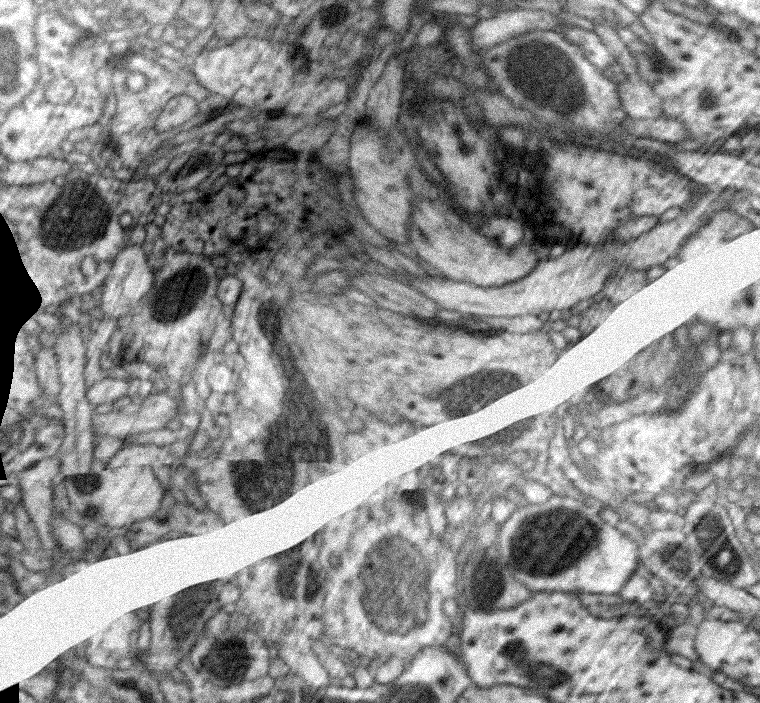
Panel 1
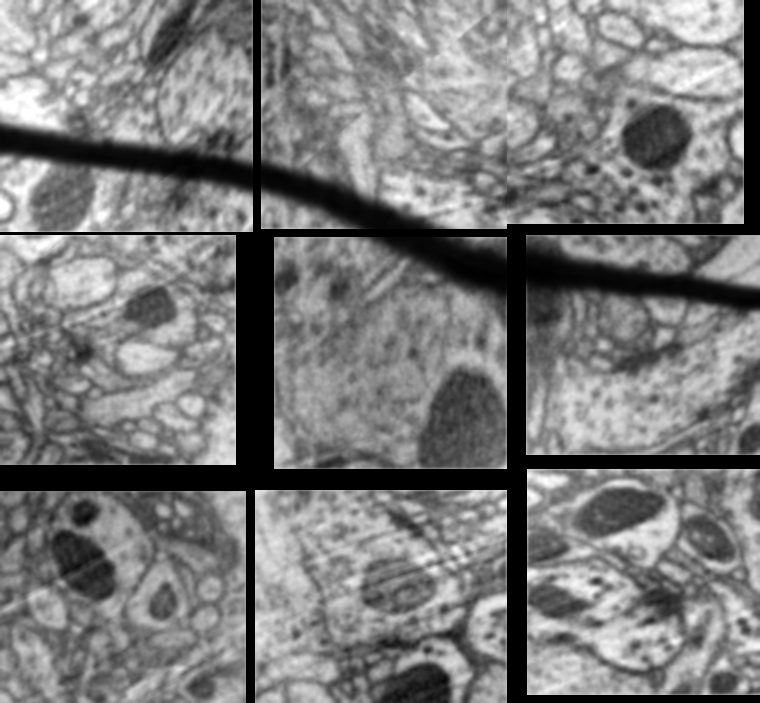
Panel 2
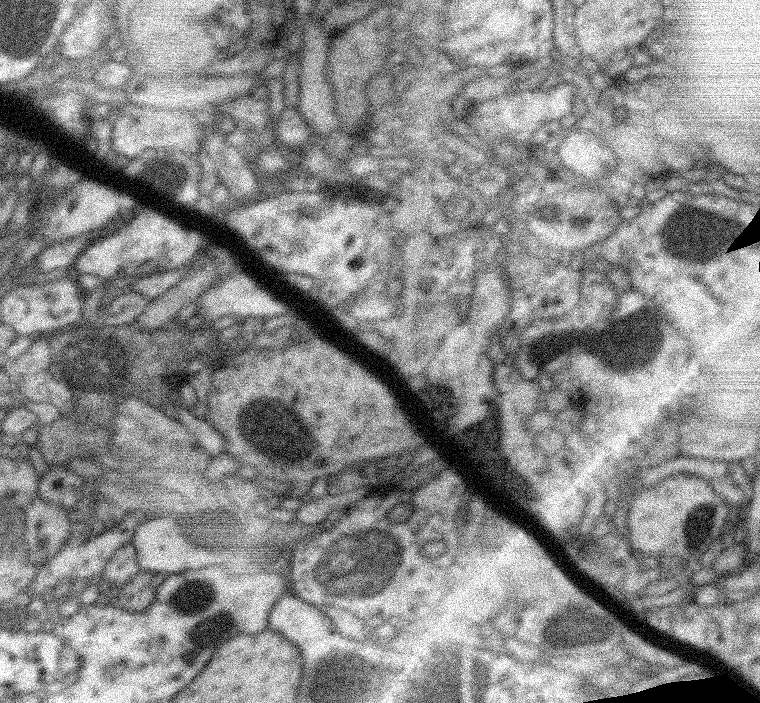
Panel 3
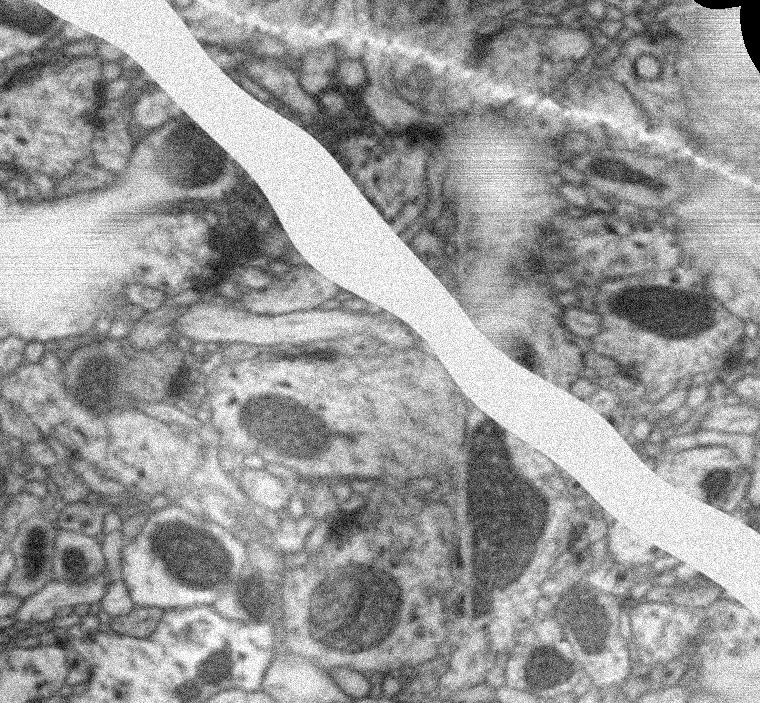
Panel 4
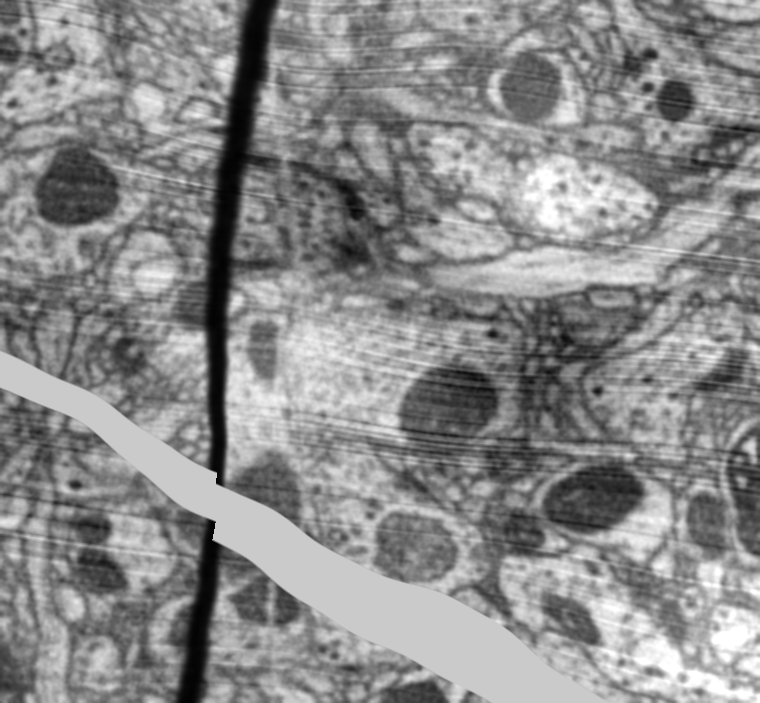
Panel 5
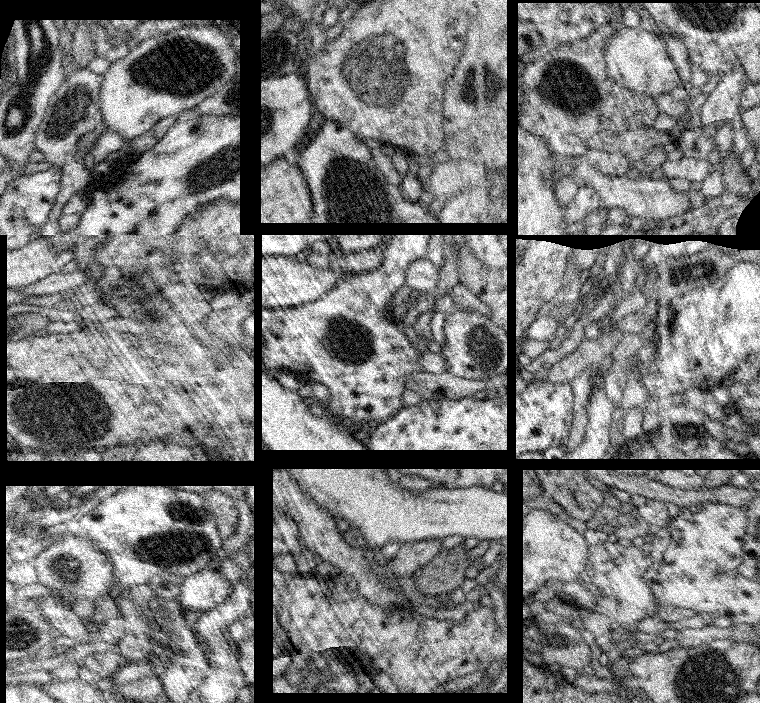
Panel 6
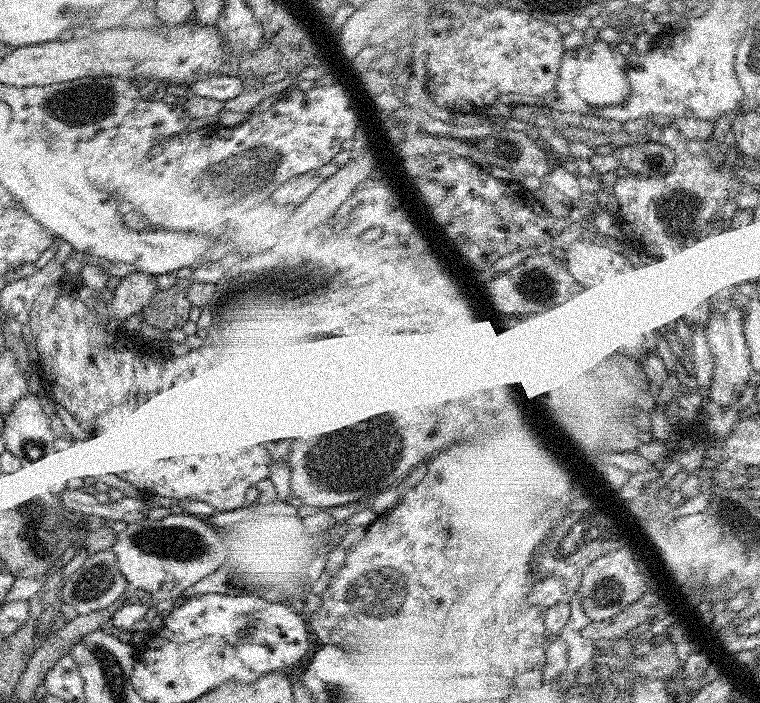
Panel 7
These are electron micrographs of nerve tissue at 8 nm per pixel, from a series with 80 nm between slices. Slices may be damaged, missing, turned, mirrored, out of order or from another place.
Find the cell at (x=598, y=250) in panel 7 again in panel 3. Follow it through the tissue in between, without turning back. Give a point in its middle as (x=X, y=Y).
(x=688, y=302)

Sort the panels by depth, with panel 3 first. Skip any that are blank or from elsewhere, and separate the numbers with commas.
3, 4, 1, 5, 6, 2, 7

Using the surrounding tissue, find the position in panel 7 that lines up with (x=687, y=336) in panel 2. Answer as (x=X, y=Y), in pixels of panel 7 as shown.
(x=113, y=322)

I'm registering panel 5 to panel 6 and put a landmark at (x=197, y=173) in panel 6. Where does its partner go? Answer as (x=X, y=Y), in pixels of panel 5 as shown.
(x=577, y=609)

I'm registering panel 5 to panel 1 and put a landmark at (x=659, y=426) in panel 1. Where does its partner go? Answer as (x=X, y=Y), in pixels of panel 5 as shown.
(x=646, y=361)

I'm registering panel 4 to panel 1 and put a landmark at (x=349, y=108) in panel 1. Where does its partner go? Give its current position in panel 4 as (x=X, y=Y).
(x=433, y=120)

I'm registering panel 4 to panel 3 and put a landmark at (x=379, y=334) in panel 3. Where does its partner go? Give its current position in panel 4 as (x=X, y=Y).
(x=437, y=269)

